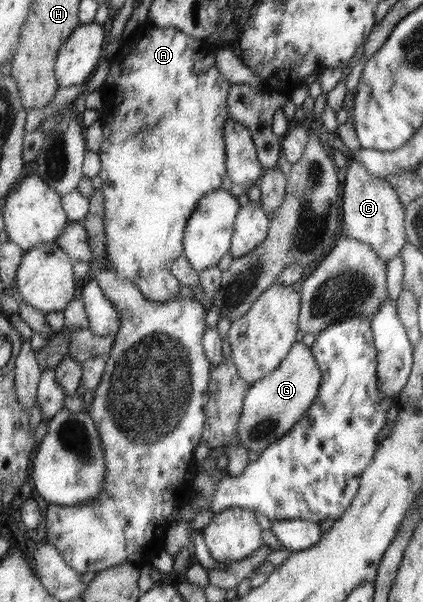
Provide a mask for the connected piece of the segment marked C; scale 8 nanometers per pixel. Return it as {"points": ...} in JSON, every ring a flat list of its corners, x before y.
{"points":[[355,158,350,160,344,179,343,226,341,236,353,237,360,243,369,245,384,261,390,261,407,245,404,235,404,205,398,201,396,191,385,179,372,175]]}

